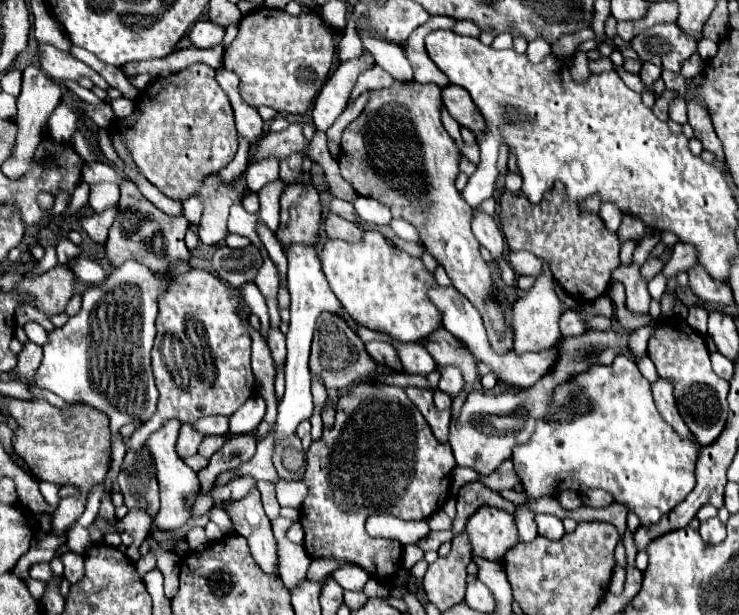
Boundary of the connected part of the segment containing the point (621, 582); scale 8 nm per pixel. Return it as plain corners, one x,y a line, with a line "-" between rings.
615,566
611,582
609,582
609,592
615,594
615,596
621,596
623,594
623,586
625,586
625,568

